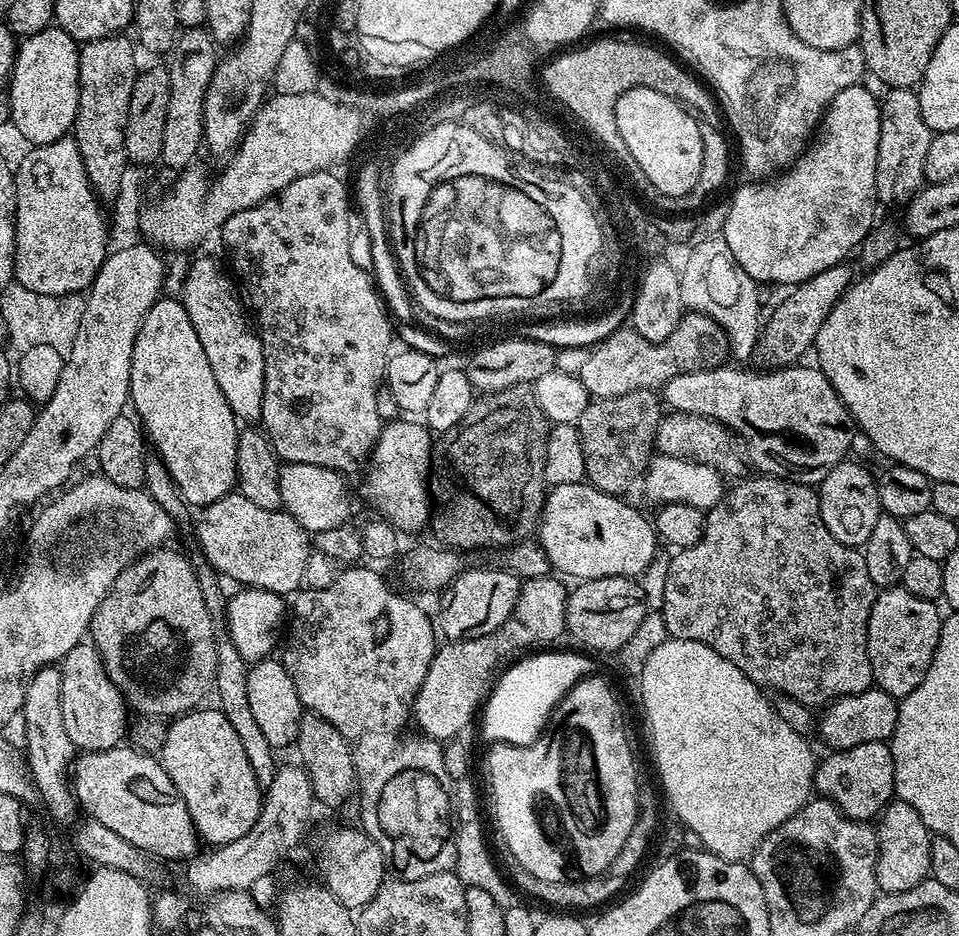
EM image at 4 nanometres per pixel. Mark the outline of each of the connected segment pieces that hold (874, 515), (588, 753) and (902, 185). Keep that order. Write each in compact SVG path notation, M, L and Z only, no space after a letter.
M841 462L830 468L824 475L824 481L818 485L820 493L820 513L822 522L826 522L826 530L851 548L860 548L870 538L878 518L882 515L876 476L868 473L860 464Z
M589 674L580 680L560 699L555 712L552 713L545 729L533 744L501 744L491 745L488 752L488 784L492 787L492 808L496 811L496 824L500 827L503 847L518 858L521 868L525 868L534 878L542 882L566 882L581 878L596 878L611 869L614 858L618 858L618 850L626 846L626 838L630 838L630 830L636 824L638 799L636 800L636 760L632 757L632 748L628 745L628 732L624 729L624 716L620 713L620 704L612 693L612 688L596 674Z
M890 88L880 100L880 129L878 130L878 162L874 174L876 199L881 205L900 204L912 199L925 187L926 153L934 133L922 119L916 92L911 88Z

